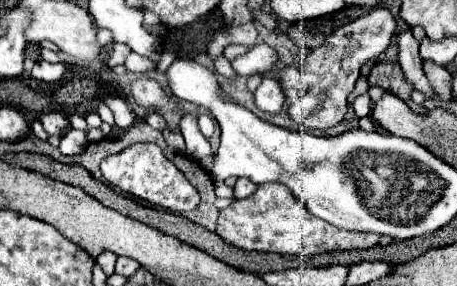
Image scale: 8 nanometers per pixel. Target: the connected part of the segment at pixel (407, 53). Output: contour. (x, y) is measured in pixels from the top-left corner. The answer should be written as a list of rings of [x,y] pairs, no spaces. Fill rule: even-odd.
[[[404,31],[402,35],[398,35],[398,45],[400,45],[398,63],[402,65],[402,73],[404,73],[406,81],[410,81],[412,87],[416,91],[420,91],[426,99],[434,99],[436,91],[432,89],[430,81],[426,79],[426,75],[422,71],[422,59],[418,55],[420,43],[414,39],[412,31]]]

